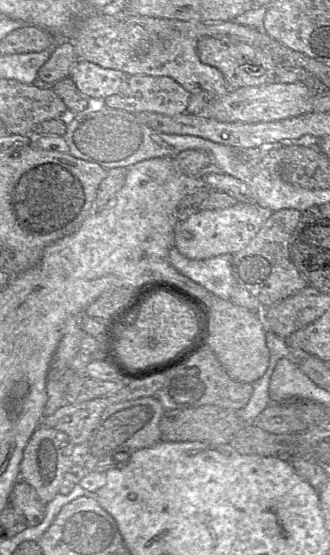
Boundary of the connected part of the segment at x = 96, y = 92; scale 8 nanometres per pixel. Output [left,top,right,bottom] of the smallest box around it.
[71,60,129,101]

